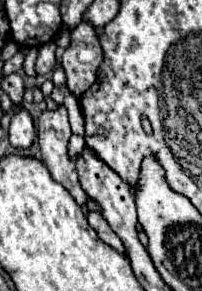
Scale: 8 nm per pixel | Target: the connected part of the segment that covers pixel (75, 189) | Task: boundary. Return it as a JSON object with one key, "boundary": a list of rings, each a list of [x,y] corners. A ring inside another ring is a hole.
{"boundary":[[[58,106],[56,110],[44,110],[40,114],[38,140],[40,140],[44,166],[50,170],[52,178],[56,182],[60,182],[80,206],[84,206],[88,202],[88,196],[78,182],[74,160],[68,158],[70,136],[72,136],[72,132],[70,132],[70,124],[68,124],[66,106]]]}

